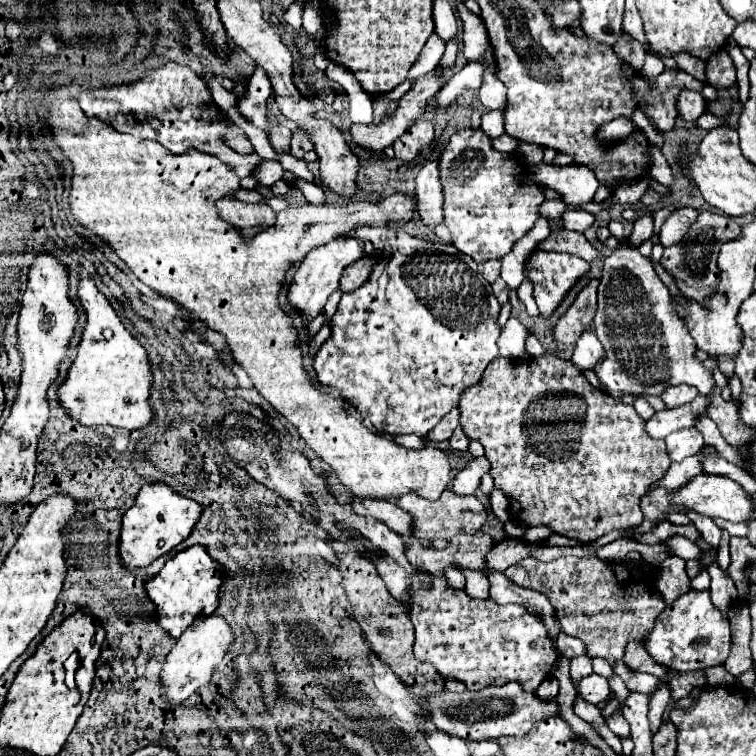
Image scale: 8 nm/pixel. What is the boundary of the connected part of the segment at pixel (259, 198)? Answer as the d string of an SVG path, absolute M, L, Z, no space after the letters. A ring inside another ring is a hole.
M239 188L233 196L246 203L263 203L265 201L265 197L257 191L248 191L243 188Z

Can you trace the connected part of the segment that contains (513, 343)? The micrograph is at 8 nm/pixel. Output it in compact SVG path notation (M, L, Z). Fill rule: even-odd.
M509 318L507 324L501 328L499 336L499 354L505 358L517 358L521 352L525 352L525 338L527 338L527 328L517 320Z

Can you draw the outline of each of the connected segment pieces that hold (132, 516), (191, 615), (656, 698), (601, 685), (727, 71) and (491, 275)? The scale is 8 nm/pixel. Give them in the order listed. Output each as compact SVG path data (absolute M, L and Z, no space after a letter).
M145 484L141 486L135 504L125 512L121 520L119 532L119 558L127 570L147 568L159 556L171 552L177 544L181 544L195 522L201 516L201 506L185 496L175 494L167 484Z
M191 546L167 560L161 572L145 582L145 592L155 604L155 620L165 632L169 632L169 636L179 638L181 632L193 626L197 616L209 616L215 612L219 604L219 586L223 582L217 570L219 564L209 558L207 548Z
M661 684L659 690L655 690L651 694L651 702L649 702L649 722L651 722L651 734L657 734L659 726L661 726L661 718L663 718L663 712L667 710L669 706L669 698L671 698L671 692L667 688L667 684Z
M591 674L583 680L579 680L577 684L577 692L587 700L587 702L603 702L611 696L611 690L609 690L609 684L603 676L597 676L597 674Z
M725 50L715 52L707 62L705 62L705 74L707 74L707 82L721 90L721 88L731 88L735 84L735 66L733 60L729 58L729 54Z
M491 260L491 262L483 264L483 266L481 266L481 270L483 270L485 280L487 280L489 284L493 284L493 282L499 278L499 272L501 272L501 262L499 262L499 260Z

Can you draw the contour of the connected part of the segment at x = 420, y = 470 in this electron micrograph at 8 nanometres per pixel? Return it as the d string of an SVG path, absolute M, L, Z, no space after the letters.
M65 98L63 102L53 102L45 114L47 132L57 140L57 148L63 150L65 158L73 164L69 208L75 222L87 228L103 244L107 244L129 270L149 288L165 298L175 300L183 308L195 312L209 328L225 334L235 360L251 378L257 392L275 408L277 414L285 416L311 450L327 462L337 478L355 494L365 498L399 498L407 492L415 492L427 500L437 500L445 488L451 484L451 466L447 454L433 446L421 450L407 450L387 440L381 434L369 432L363 422L347 412L343 402L333 396L319 394L309 382L303 370L303 356L293 328L291 318L279 308L281 282L289 266L303 260L313 248L327 244L329 240L349 234L361 226L395 226L411 220L417 206L415 198L405 194L391 194L377 204L373 202L349 202L347 206L289 206L277 214L277 222L255 234L251 240L223 222L217 216L215 200L233 194L239 188L233 168L215 156L199 150L187 150L183 154L173 154L153 140L139 140L131 134L115 132L113 126L97 118L87 118L79 108L77 98Z

